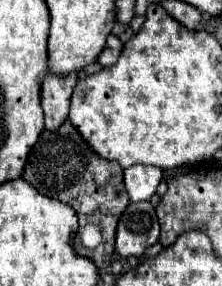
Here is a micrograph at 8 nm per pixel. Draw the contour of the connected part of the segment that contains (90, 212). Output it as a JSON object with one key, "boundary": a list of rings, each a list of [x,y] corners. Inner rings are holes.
{"boundary":[[[66,119],[56,131],[44,129],[40,133],[36,145],[32,147],[26,159],[22,179],[28,181],[38,193],[70,205],[76,211],[80,225],[94,223],[100,227],[104,223],[104,227],[100,227],[104,241],[98,249],[86,249],[82,243],[74,243],[74,247],[80,255],[92,259],[98,269],[108,267],[114,255],[114,237],[118,219],[130,203],[122,181],[122,167],[116,165],[116,161],[100,159],[98,153],[92,151],[92,147],[84,139],[80,139],[76,127],[72,127],[72,123]]]}

